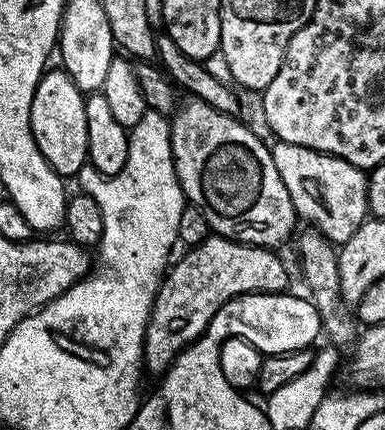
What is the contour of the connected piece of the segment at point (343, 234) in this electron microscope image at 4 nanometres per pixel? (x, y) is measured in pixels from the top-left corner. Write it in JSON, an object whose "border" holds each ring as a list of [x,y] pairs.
{"border":[[[275,140],[270,145],[272,163],[288,187],[288,195],[294,204],[295,214],[341,247],[345,241],[352,239],[356,231],[368,220],[367,174],[339,157],[321,153],[296,143]]]}

